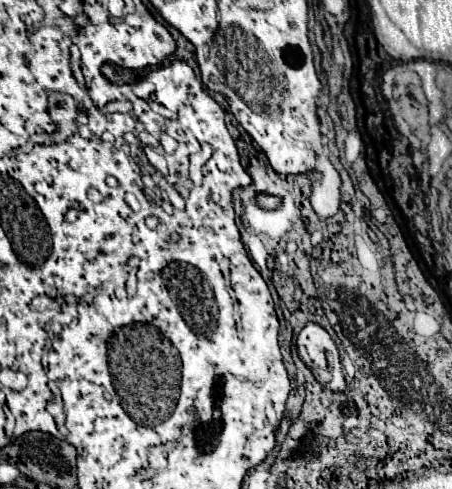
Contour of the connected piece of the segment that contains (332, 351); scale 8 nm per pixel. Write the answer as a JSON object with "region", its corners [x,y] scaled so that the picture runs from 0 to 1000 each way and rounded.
{"region":[[[679,658],[662,679],[657,720],[710,789],[728,793],[732,802],[763,798],[750,716],[715,667],[697,658]]]}

